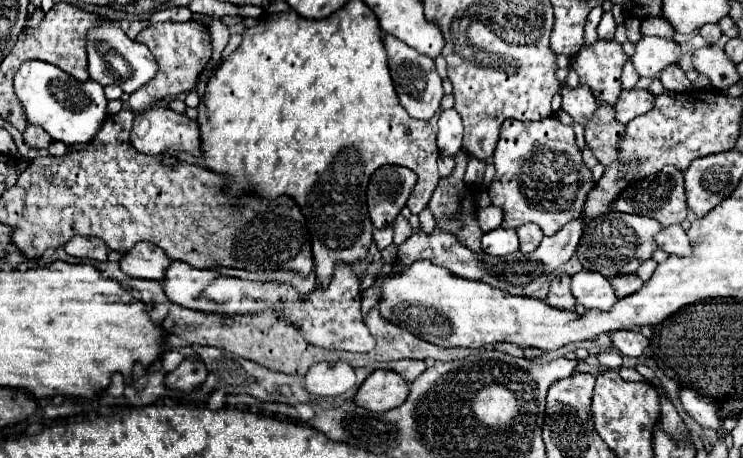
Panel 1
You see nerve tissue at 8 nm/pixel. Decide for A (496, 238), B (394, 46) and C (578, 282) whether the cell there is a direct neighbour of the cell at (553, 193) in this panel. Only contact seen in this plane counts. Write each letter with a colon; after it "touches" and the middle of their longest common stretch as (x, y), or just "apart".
A: touches (508, 227)
B: apart
C: apart

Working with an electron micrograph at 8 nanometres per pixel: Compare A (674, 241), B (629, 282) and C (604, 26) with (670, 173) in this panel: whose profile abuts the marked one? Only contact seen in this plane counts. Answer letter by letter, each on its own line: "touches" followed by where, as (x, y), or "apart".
A: touches (671, 224)
B: apart
C: apart

